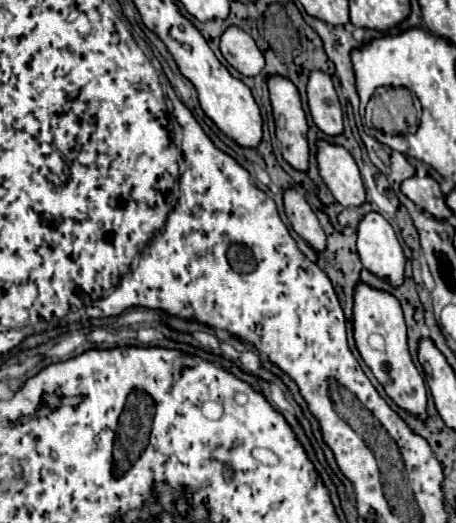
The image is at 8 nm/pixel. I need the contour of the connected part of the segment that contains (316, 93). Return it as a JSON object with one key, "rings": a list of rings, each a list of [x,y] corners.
{"rings":[[[322,71],[310,73],[308,107],[314,123],[324,135],[336,137],[344,131],[344,117],[340,101],[336,99],[336,89],[332,85],[332,79]]]}

